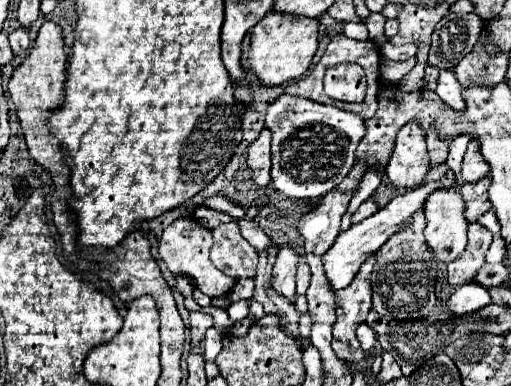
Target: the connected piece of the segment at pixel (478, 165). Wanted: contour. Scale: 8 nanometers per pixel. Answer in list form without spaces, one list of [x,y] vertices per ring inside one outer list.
[[[470,141],[468,151],[462,159],[462,179],[464,179],[464,183],[476,183],[476,181],[488,177],[488,173],[490,173],[490,167],[486,167],[486,161],[482,159],[482,155],[478,151],[478,143]]]

